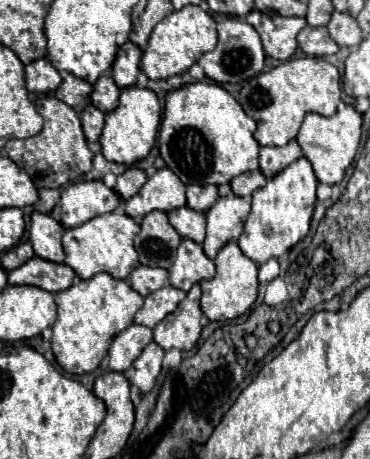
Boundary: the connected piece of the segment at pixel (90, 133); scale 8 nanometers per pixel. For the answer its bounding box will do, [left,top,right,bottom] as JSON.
[80,106,104,142]

